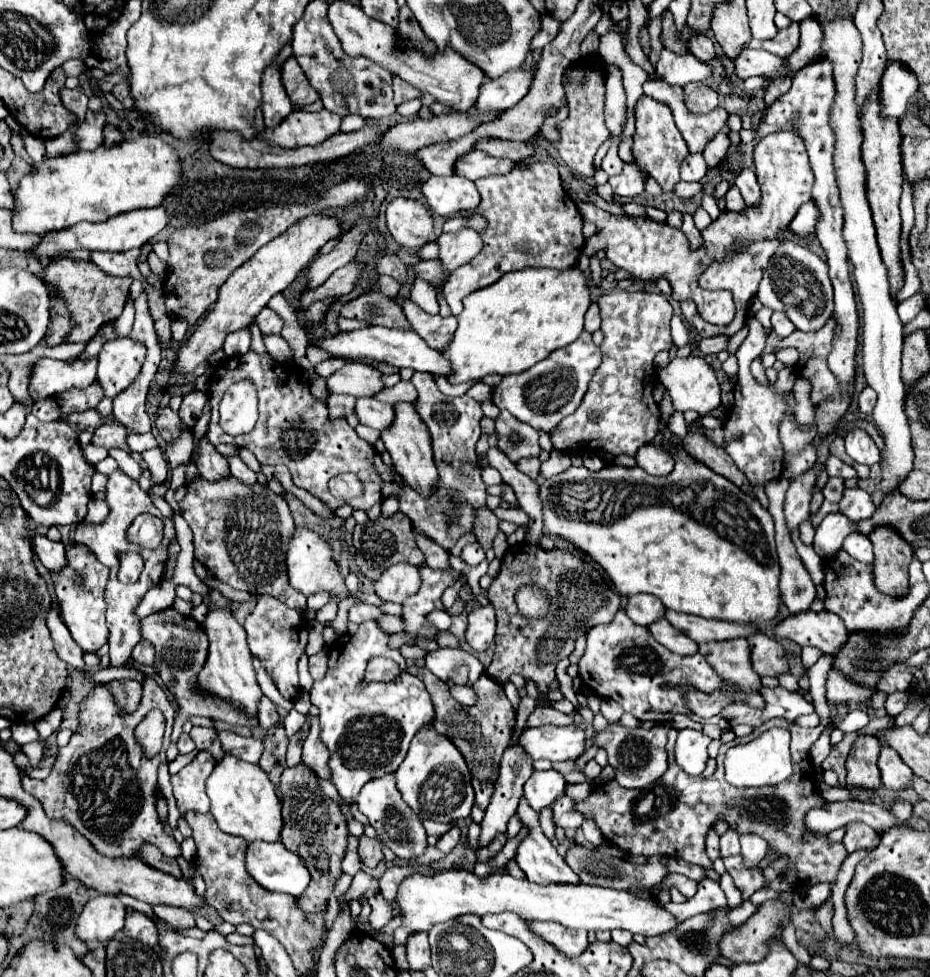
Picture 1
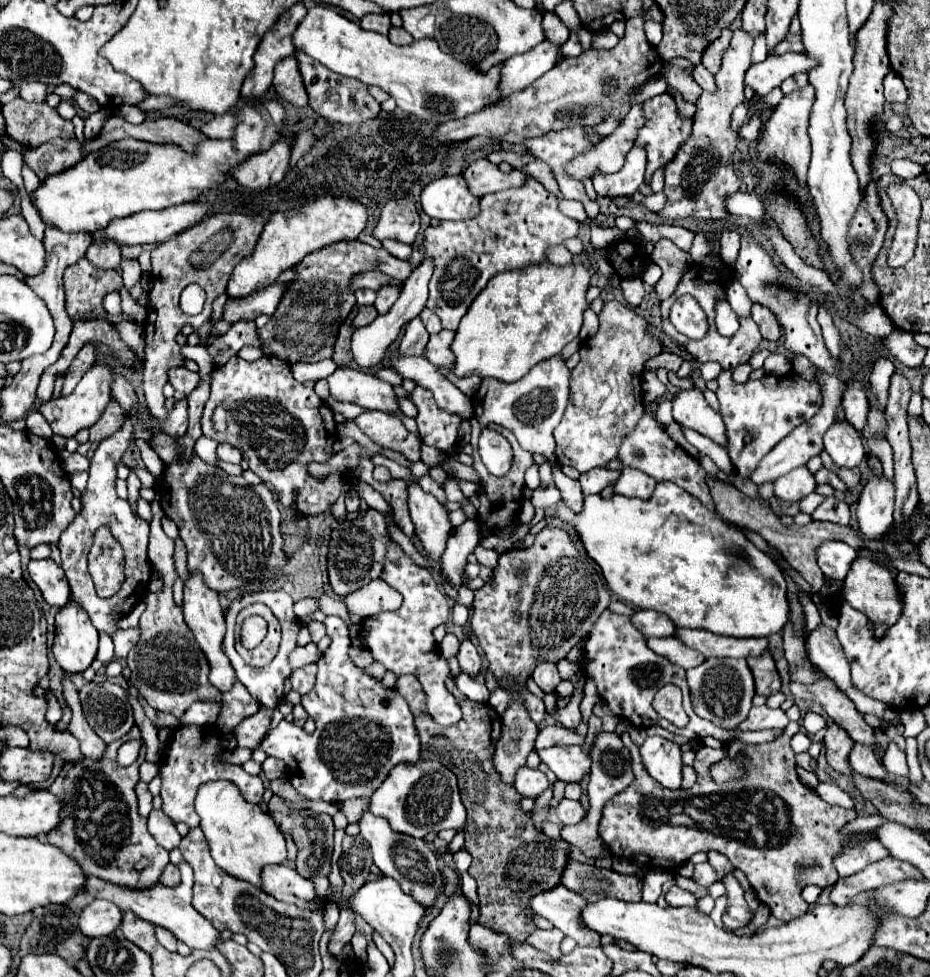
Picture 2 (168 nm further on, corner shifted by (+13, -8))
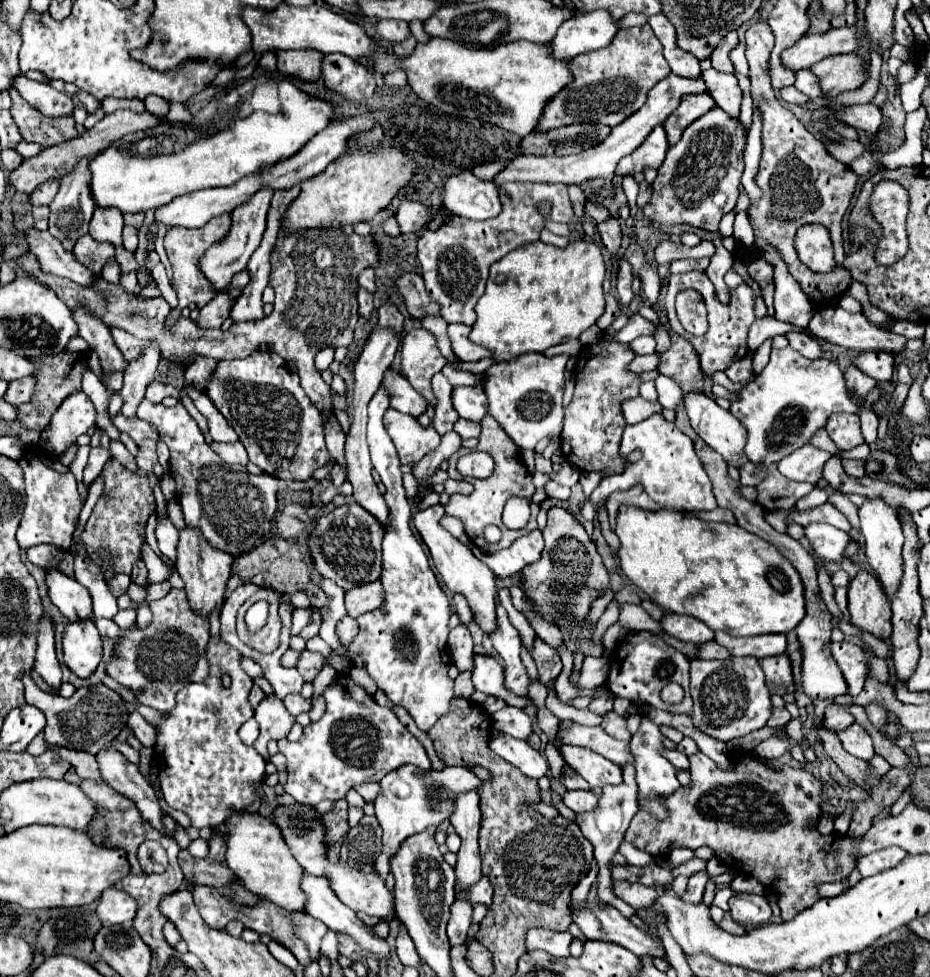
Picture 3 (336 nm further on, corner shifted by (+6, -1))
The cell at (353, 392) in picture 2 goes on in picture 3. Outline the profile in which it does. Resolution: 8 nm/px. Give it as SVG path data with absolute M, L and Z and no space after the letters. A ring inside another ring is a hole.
M389 370L383 378L383 384L389 384L391 394L391 406L403 414L409 414L413 418L419 418L427 410L427 400L415 392L415 388L405 380L405 376Z

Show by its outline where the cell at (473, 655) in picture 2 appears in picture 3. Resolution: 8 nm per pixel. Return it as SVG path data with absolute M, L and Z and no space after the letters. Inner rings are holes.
M473 656L475 658L475 670L473 670L473 686L493 698L503 700L507 706L515 708L525 708L529 704L527 698L513 696L505 684L503 684L503 672L497 672L499 662L491 656Z

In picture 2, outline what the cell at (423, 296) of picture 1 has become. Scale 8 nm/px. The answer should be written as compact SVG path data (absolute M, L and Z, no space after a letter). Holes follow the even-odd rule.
M414 317L414 319L406 325L404 337L402 337L402 341L400 341L400 351L402 351L404 355L422 355L428 337L430 337L430 335L428 335L426 327L422 325L422 319L420 319L420 317Z

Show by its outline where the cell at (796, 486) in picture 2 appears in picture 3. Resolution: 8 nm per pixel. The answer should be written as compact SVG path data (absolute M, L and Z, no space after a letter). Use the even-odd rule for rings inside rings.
M805 444L797 452L785 456L779 464L779 472L795 482L811 482L817 484L821 478L825 462L831 458L831 452L819 450L813 444Z

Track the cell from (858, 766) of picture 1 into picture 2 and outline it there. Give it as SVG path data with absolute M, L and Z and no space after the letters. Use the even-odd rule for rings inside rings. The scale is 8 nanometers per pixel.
M832 723L824 735L824 743L826 743L828 765L832 769L836 769L838 773L852 777L854 771L850 767L850 751L854 747L854 741L850 739L850 735L846 735L846 731L842 731L842 727Z

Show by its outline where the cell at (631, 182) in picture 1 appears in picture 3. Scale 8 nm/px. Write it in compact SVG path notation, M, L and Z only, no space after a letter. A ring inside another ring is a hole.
M657 124L651 134L645 138L645 142L633 150L633 154L625 156L615 174L619 176L625 176L625 174L633 174L633 172L643 172L645 166L651 166L651 168L659 168L661 162L665 160L665 152L669 148L669 142L667 142L667 134L665 134L665 126L663 124Z

